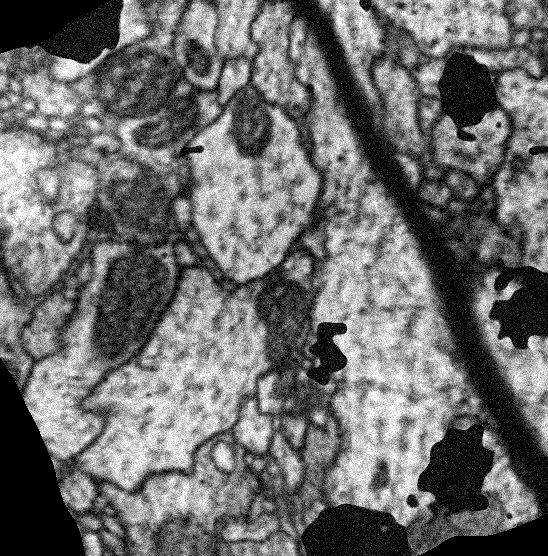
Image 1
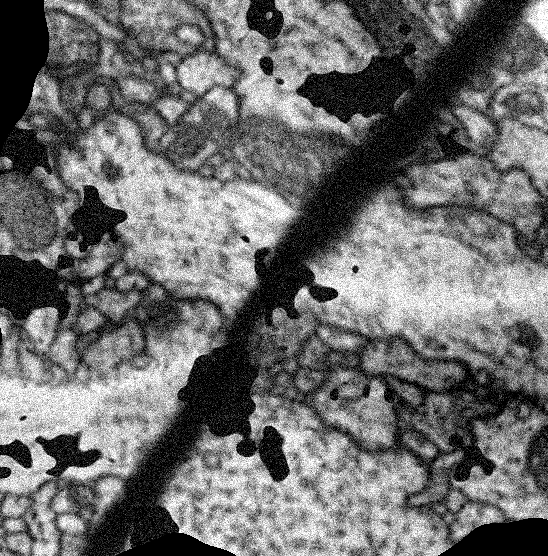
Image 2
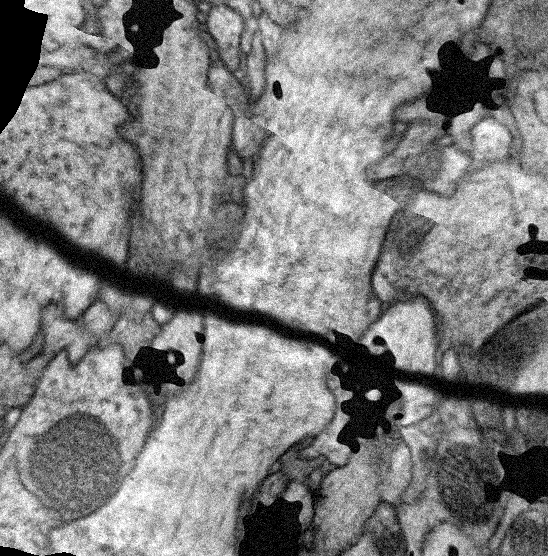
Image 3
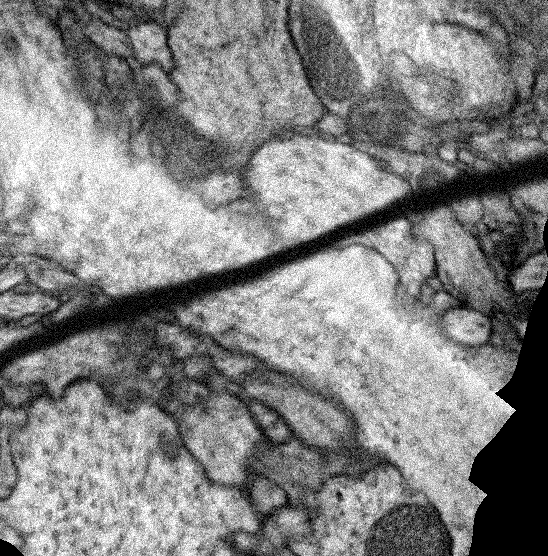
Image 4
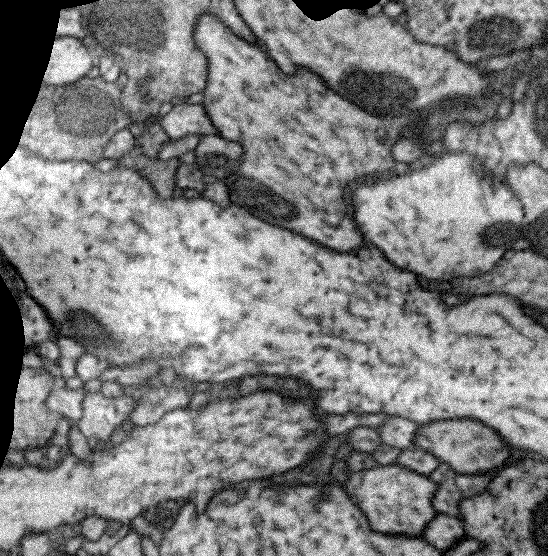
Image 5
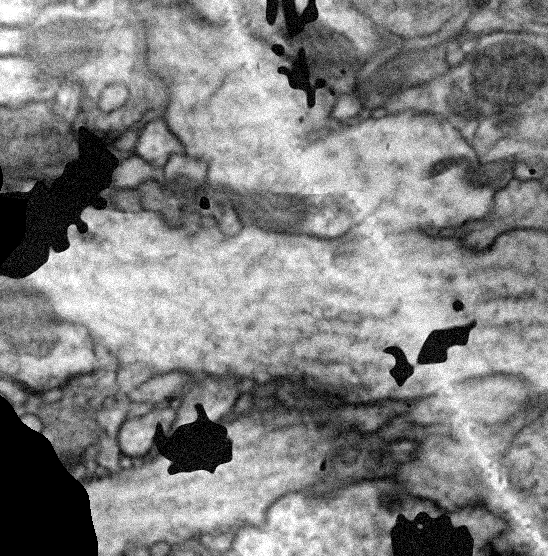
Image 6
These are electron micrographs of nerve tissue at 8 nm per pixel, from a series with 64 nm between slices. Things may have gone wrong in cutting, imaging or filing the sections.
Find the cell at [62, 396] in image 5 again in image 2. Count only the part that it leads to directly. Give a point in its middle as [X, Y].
[91, 319]

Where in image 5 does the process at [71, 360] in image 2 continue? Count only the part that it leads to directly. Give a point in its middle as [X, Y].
[79, 446]

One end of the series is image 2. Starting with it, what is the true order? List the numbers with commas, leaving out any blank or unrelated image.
2, 1, 4, 6, 3, 5

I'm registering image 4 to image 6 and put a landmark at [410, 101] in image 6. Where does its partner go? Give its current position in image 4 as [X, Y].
[390, 156]

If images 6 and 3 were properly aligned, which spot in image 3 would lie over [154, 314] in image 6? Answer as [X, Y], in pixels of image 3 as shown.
[314, 76]

